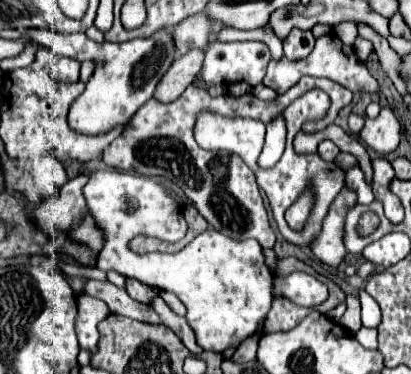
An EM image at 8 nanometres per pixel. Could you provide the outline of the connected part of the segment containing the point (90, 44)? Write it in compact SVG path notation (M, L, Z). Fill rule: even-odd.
M161 28L149 38L129 40L121 44L97 44L85 34L61 36L57 32L51 32L51 38L47 38L43 46L61 56L95 62L95 72L87 80L85 92L71 104L69 110L69 126L81 134L103 134L119 124L125 124L149 98L153 98L157 82L173 64L177 52L169 28Z

